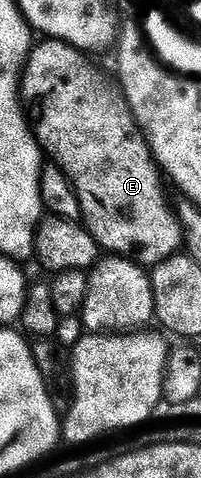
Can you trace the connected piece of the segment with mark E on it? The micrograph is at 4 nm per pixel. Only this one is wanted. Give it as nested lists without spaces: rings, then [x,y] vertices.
[[[51,39],[43,40],[42,43],[35,44],[26,59],[20,74],[20,97],[27,106],[38,105],[38,122],[35,120],[32,125],[34,136],[43,154],[70,181],[79,199],[81,224],[85,225],[98,246],[107,254],[125,257],[143,267],[153,267],[175,256],[184,245],[182,227],[171,205],[169,207],[166,203],[166,195],[158,179],[159,166],[134,114],[129,108],[109,101],[98,90],[89,63],[74,46]]]

